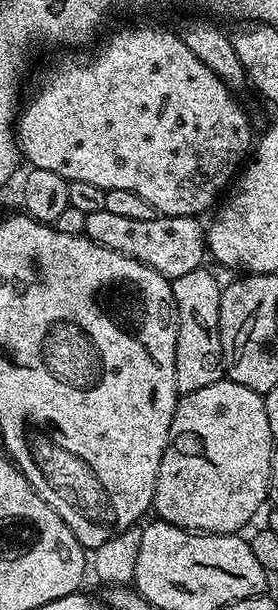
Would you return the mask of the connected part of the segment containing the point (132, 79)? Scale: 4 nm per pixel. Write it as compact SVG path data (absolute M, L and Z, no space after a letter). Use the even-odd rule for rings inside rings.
M136 25L133 29L120 29L93 57L80 62L64 61L57 69L52 69L45 75L40 90L29 101L27 98L26 104L18 113L20 152L23 160L33 169L54 171L69 182L77 180L92 183L105 191L109 189L134 191L134 195L142 195L142 199L146 199L146 203L150 203L150 207L154 207L157 214L166 217L199 218L200 213L206 212L212 204L215 206L221 200L222 194L229 188L230 182L237 176L241 166L245 164L254 145L248 113L232 93L235 92L230 86L221 77L214 75L214 71L206 67L206 63L202 63L202 59L198 59L198 55L194 55L190 47L186 47L183 36L179 32L171 33L170 30L159 29L156 25Z

